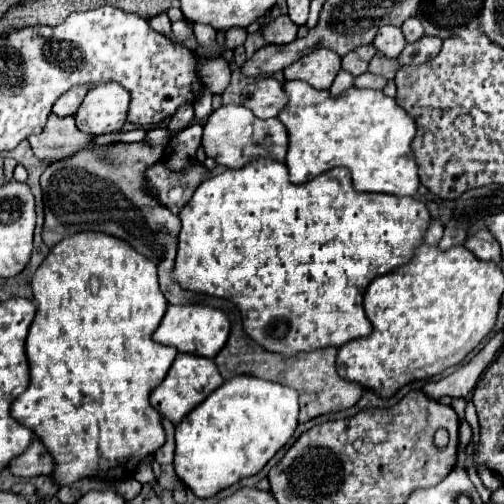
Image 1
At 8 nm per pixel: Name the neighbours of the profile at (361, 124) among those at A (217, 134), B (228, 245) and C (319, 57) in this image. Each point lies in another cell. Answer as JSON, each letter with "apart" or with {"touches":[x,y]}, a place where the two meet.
{"A":{"touches":[287,135]},"B":{"touches":[351,179]},"C":{"touches":[308,84]}}

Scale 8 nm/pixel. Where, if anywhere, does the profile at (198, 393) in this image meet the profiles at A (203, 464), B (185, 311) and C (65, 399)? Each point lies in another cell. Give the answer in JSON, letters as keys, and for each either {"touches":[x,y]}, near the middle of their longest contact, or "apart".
{"A":{"touches":[201,402]},"B":{"touches":[196,354]},"C":{"touches":[159,384]}}

